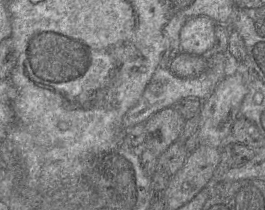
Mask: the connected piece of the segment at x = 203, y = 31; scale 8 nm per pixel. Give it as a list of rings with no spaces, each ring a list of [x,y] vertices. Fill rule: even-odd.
[[[208,16],[188,18],[180,31],[182,52],[206,56],[215,44],[215,21]]]

